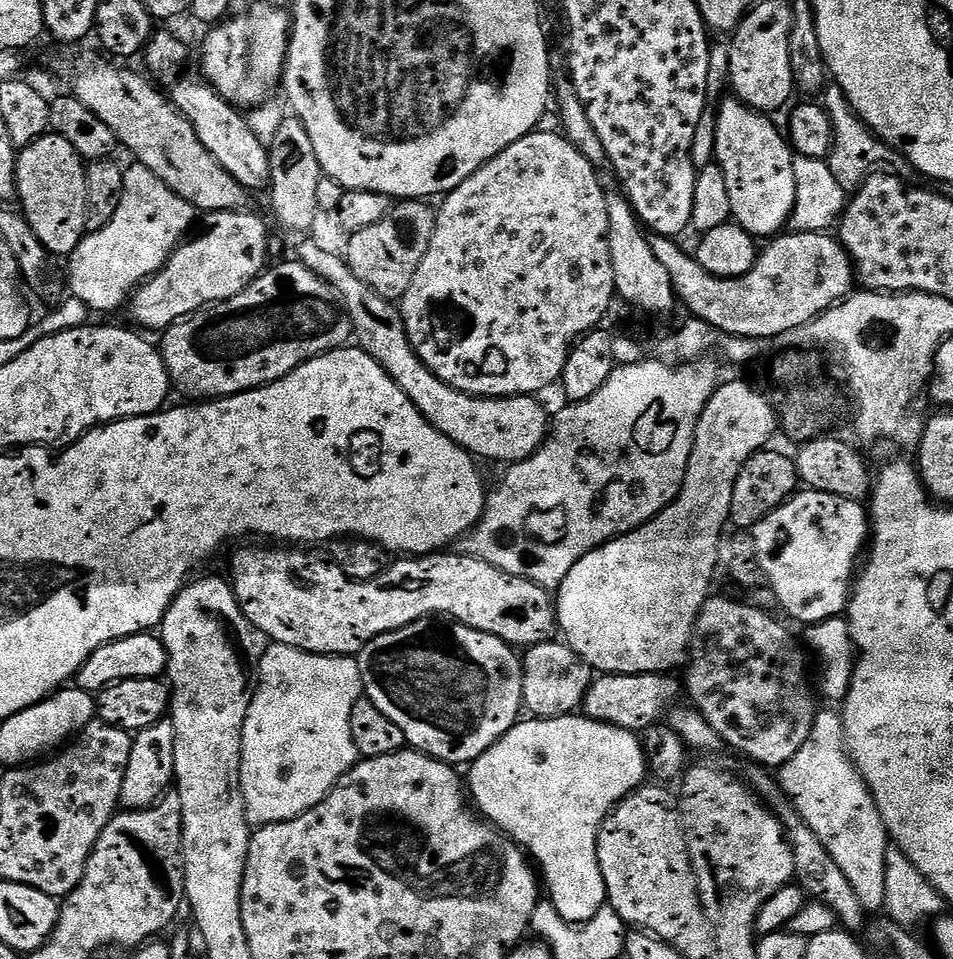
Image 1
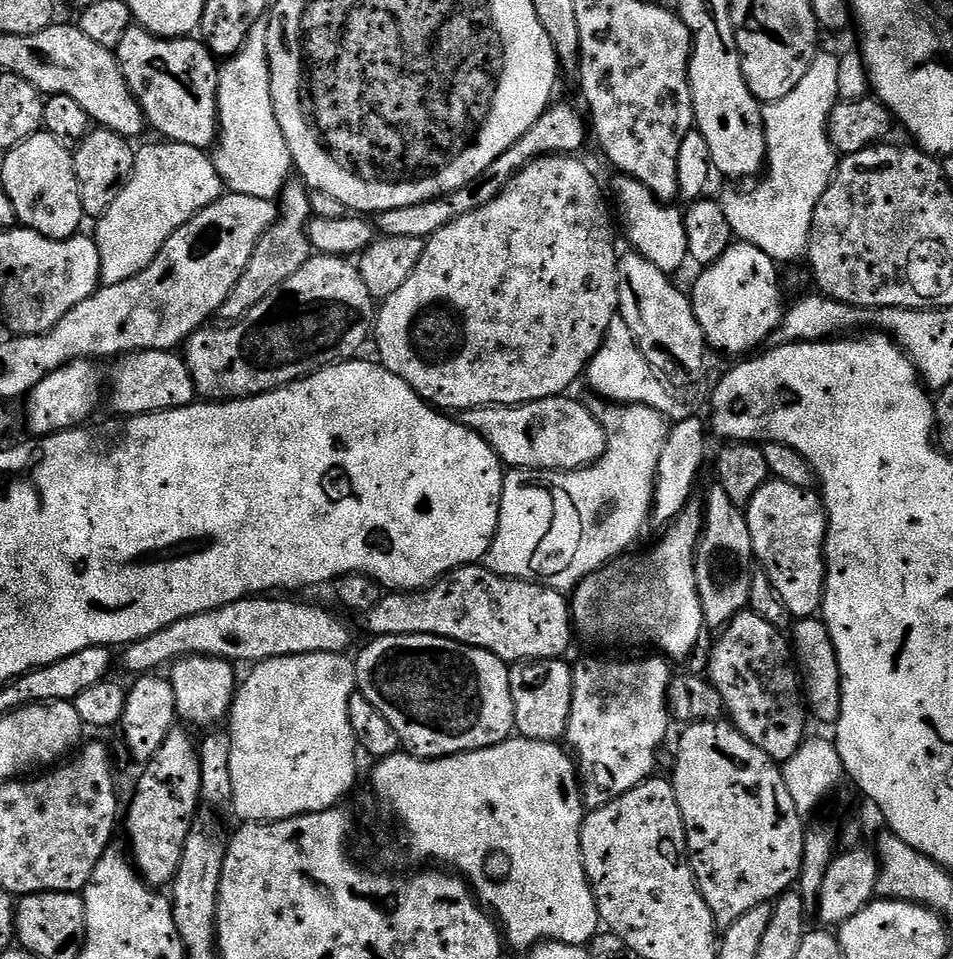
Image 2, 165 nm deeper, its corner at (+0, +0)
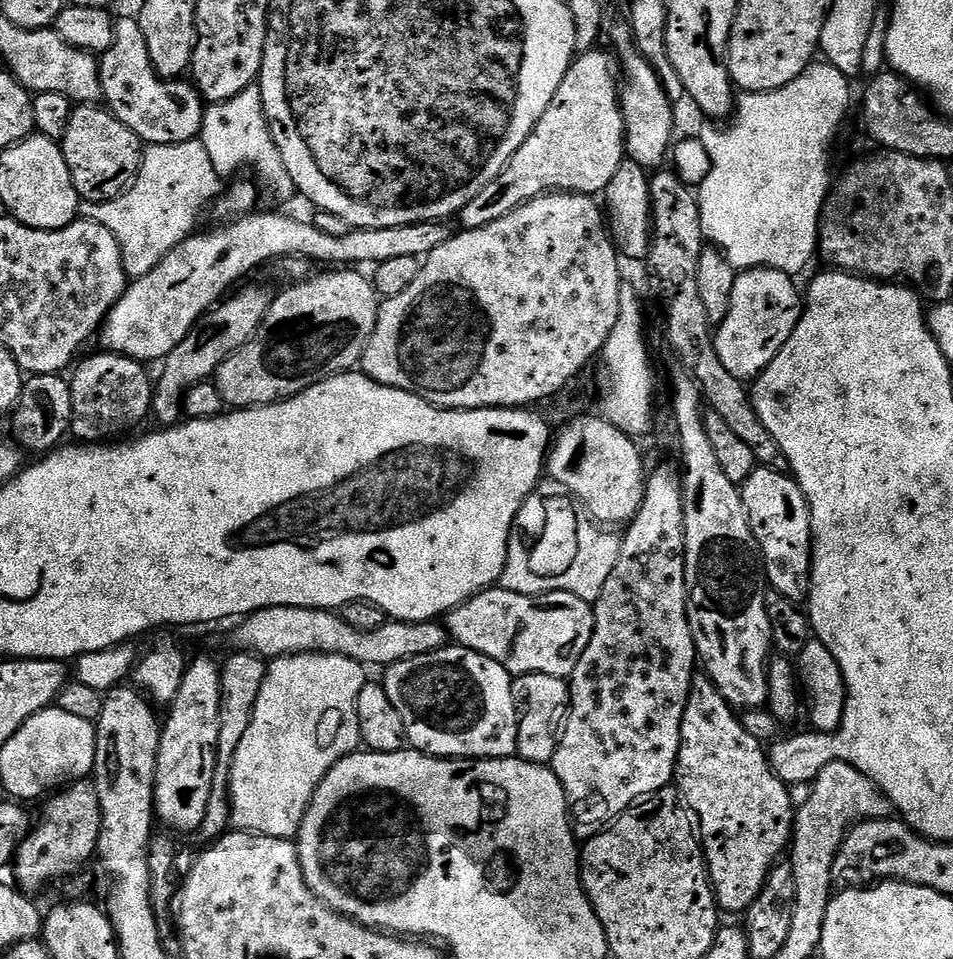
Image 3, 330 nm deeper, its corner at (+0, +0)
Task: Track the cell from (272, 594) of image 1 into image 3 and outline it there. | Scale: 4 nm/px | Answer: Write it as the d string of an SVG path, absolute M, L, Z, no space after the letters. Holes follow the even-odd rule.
M493 586L459 604L446 617L446 631L459 647L494 658L511 676L550 674L571 677L594 634L593 605L569 592L527 596Z

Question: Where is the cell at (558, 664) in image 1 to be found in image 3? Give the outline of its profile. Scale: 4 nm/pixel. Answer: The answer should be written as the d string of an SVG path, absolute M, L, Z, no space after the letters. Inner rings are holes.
M526 674L513 679L512 693L520 721L516 743L519 759L531 764L551 765L568 715L568 686L569 681L565 677L550 674Z

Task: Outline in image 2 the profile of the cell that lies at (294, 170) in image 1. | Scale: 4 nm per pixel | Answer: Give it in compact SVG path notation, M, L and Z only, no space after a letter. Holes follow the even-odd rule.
M289 182L285 185L278 200L278 216L276 223L269 226L266 234L262 234L254 254L250 254L250 262L246 262L242 278L238 278L234 290L230 290L226 302L222 302L218 313L219 319L224 319L221 321L235 322L243 318L250 310L254 310L254 306L258 306L258 302L262 302L262 298L278 290L278 286L282 286L290 274L298 274L298 270L302 270L302 266L306 266L314 254L307 232L308 219L314 216L312 196L303 183Z

